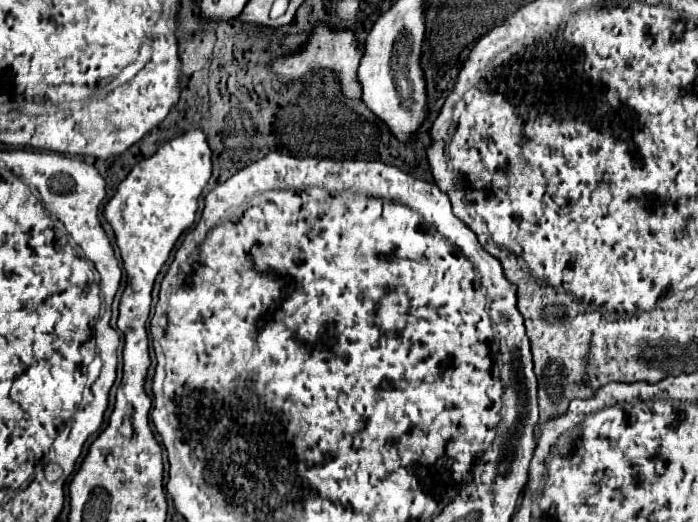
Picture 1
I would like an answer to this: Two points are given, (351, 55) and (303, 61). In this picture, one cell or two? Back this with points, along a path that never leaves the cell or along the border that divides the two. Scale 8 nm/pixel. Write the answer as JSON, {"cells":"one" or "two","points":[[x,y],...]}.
{"cells":"one","points":[[328,61]]}

